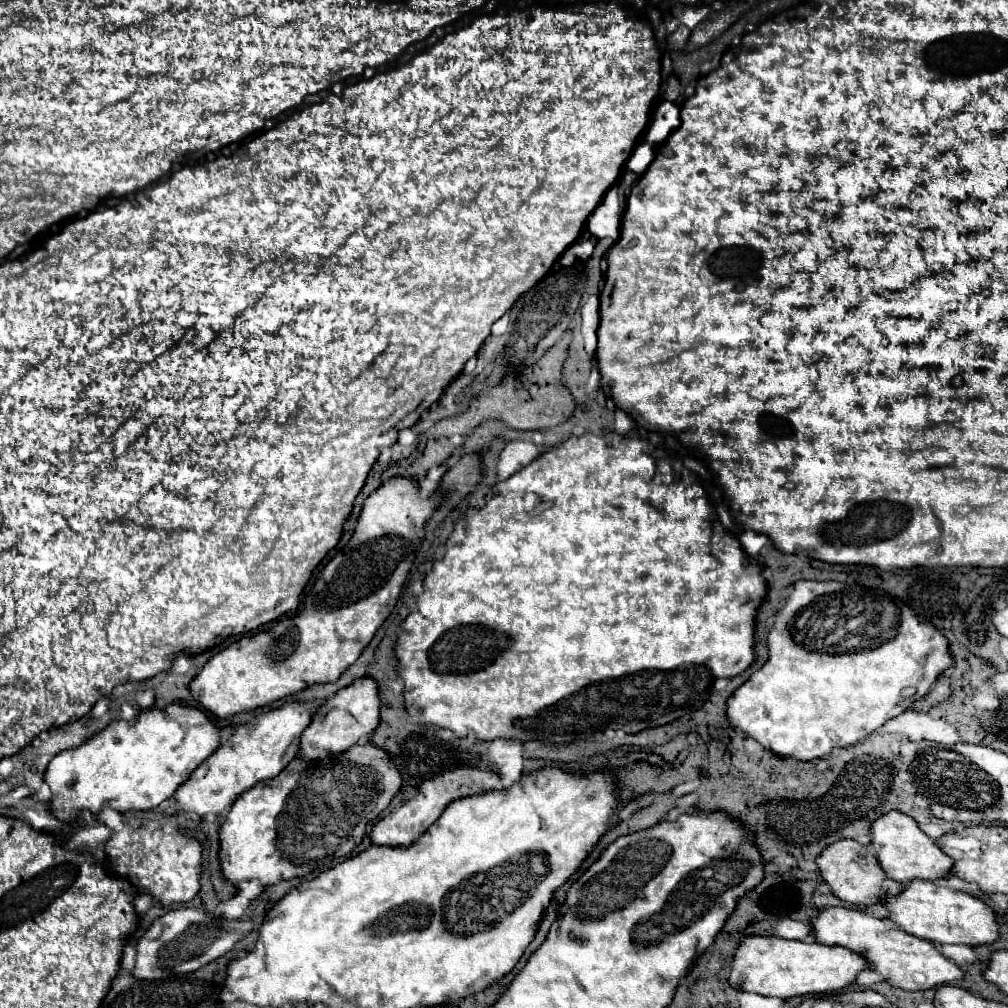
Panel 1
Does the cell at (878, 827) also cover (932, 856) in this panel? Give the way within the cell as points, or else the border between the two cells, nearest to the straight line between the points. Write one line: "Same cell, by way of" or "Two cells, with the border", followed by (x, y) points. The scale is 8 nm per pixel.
Same cell, by way of (904, 844)

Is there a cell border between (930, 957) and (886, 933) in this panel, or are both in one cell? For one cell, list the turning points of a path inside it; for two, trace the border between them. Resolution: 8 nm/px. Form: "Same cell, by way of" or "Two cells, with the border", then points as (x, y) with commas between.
Same cell, by way of (884, 953)

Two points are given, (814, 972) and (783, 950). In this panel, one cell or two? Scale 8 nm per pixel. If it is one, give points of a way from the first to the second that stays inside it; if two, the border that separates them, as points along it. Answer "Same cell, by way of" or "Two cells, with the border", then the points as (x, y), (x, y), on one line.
Same cell, by way of (798, 964)

